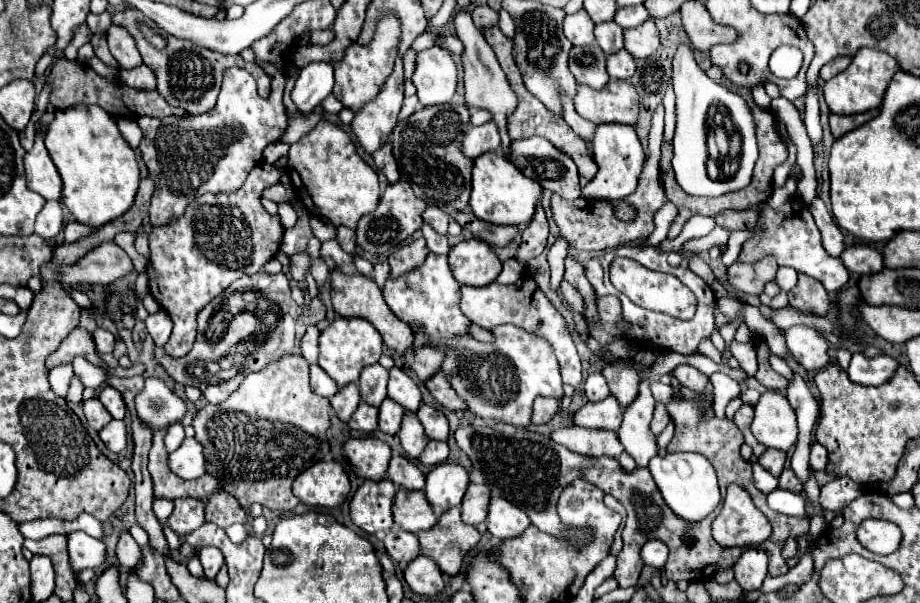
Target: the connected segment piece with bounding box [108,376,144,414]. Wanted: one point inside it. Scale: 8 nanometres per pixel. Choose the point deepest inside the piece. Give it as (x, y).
(128, 386)

